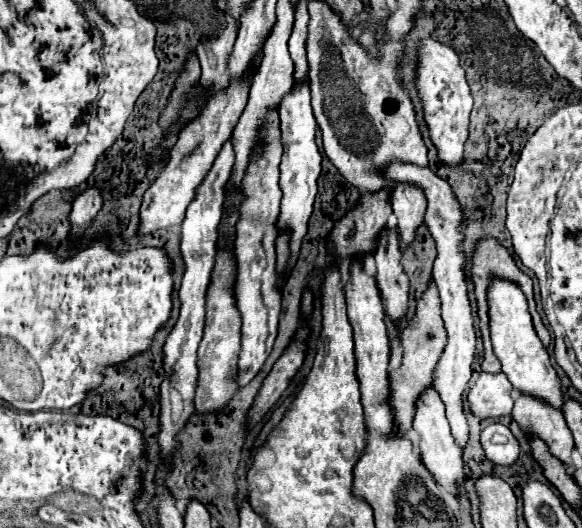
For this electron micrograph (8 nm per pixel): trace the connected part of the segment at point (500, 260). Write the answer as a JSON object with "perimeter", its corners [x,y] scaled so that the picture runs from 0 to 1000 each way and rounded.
{"perimeter":[[[832,451],[832,455],[821,455],[814,462],[814,477],[811,477],[811,515],[808,515],[808,530],[814,538],[814,561],[818,561],[818,572],[821,572],[821,602],[825,602],[825,633],[828,633],[828,648],[832,648],[832,667],[845,667],[845,652],[842,652],[842,629],[838,629],[838,583],[835,583],[835,523],[842,515],[852,515],[856,523],[866,523],[880,534],[890,534],[907,564],[907,576],[911,576],[911,595],[914,595],[914,610],[918,610],[918,625],[924,629],[924,640],[931,644],[935,655],[945,652],[945,629],[938,625],[938,617],[931,614],[928,606],[928,595],[921,591],[921,572],[918,572],[918,557],[914,557],[914,530],[887,504],[887,492],[883,485],[856,458],[856,455],[845,455],[845,451]]]}

